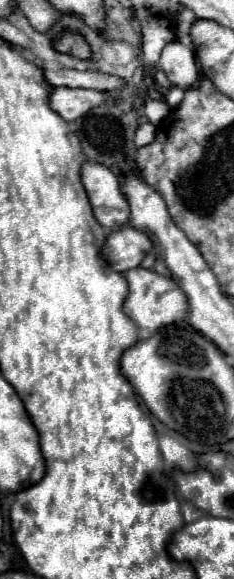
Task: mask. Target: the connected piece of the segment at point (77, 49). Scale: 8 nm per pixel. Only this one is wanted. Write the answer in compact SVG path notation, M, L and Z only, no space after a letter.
M63 33L63 37L53 41L53 45L55 45L57 51L71 53L71 55L75 55L79 59L87 59L91 55L89 45L79 35L75 35L75 33Z

